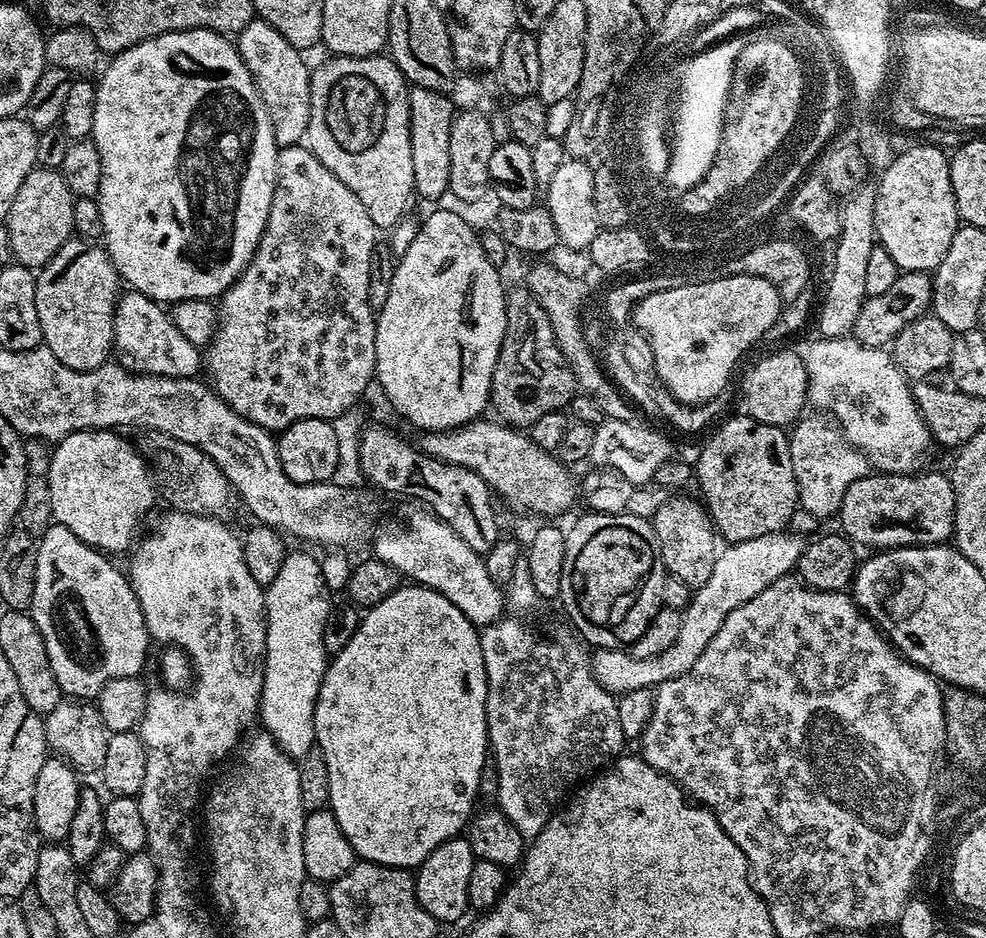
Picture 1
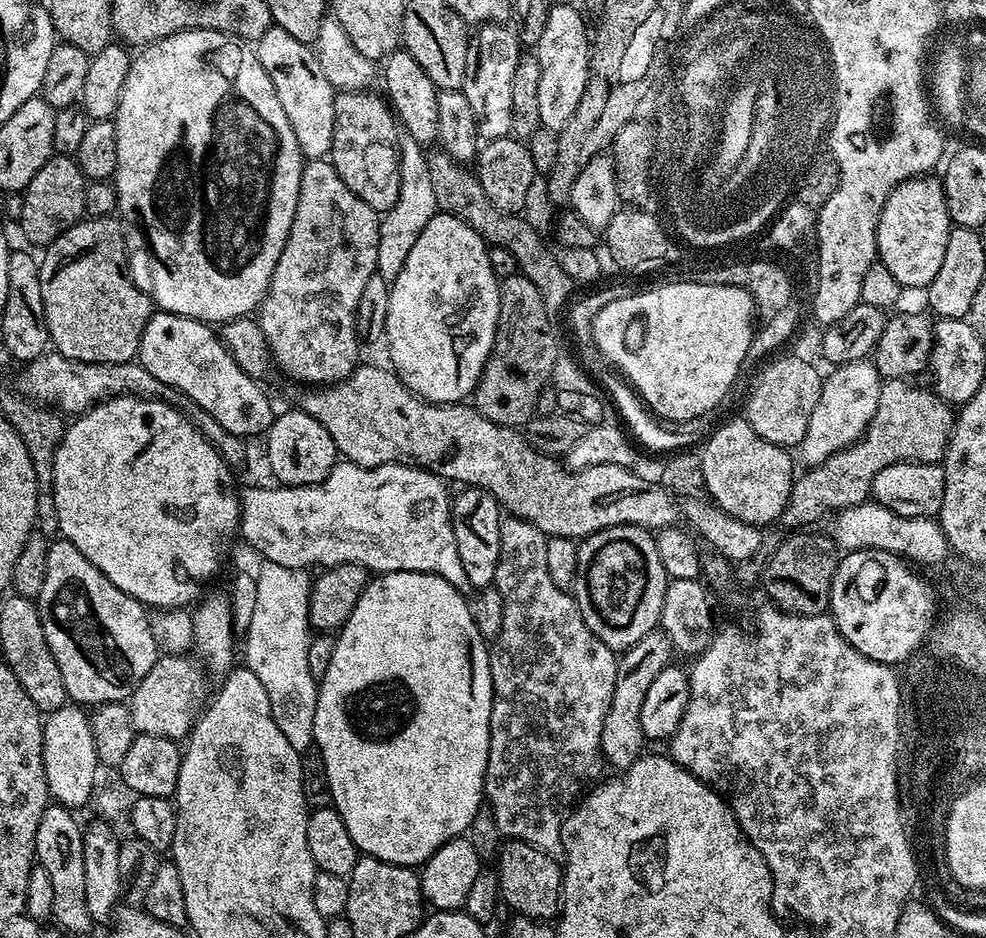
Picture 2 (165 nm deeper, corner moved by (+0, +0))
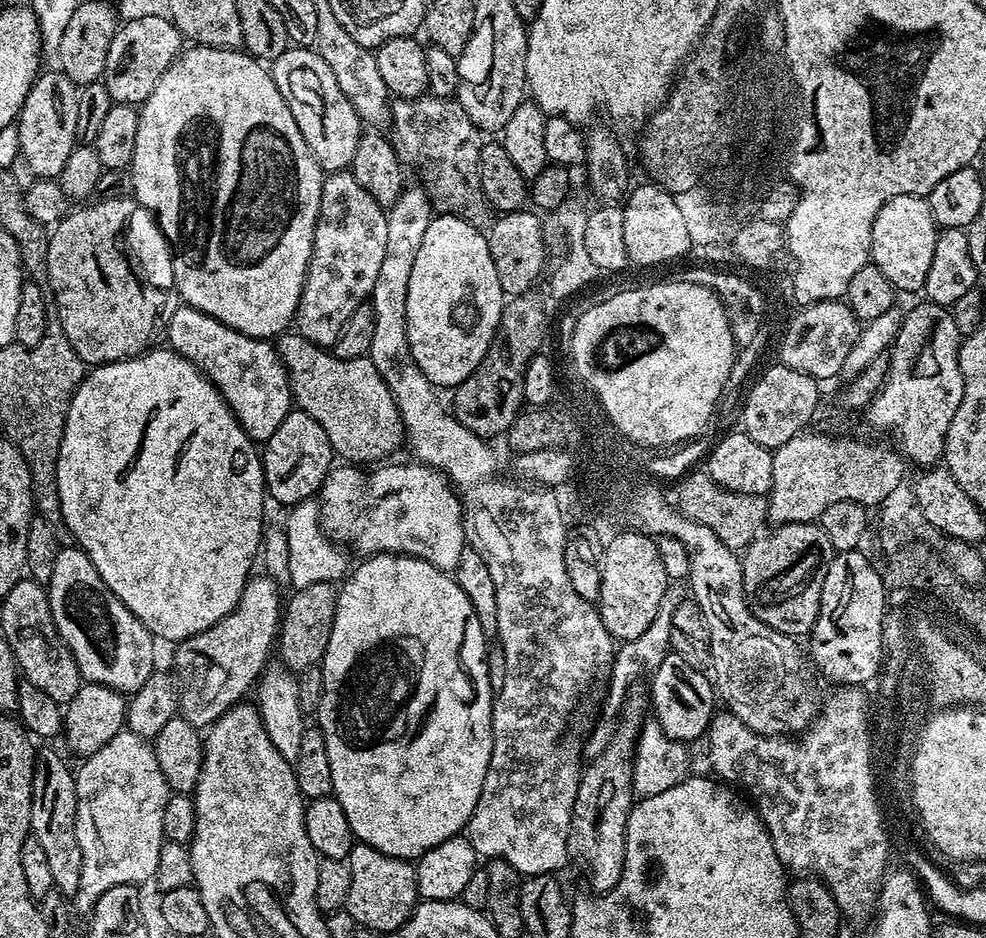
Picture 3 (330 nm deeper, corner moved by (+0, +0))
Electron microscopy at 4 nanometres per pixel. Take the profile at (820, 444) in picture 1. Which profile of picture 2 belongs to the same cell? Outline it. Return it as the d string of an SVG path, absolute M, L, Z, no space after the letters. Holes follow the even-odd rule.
M871 359L855 360L849 364L833 367L831 371L832 373L829 376L827 373L823 377L818 403L814 405L814 411L810 414L810 422L806 425L806 438L802 438L802 442L798 446L798 460L799 463L801 460L804 466L812 466L808 464L827 465L831 456L837 456L845 448L851 448L863 436L864 431L868 429L868 423L876 417L876 411L878 410L882 377Z

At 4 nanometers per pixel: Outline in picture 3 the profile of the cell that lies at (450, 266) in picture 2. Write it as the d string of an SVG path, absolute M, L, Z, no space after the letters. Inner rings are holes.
M440 214L422 237L422 250L414 258L414 270L410 274L410 290L406 290L406 338L418 362L418 370L433 386L455 386L475 370L492 344L494 330L500 326L502 293L498 286L498 274L492 271L490 250L483 239L476 240L476 228L472 224L460 224L456 214Z

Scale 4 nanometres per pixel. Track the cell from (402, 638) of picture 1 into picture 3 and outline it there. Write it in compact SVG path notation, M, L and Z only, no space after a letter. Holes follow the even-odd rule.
M377 554L360 563L364 564L351 569L336 598L334 630L322 661L324 693L318 709L318 726L326 738L326 751L330 753L330 775L334 777L332 796L340 803L342 810L346 810L346 822L350 822L353 837L361 844L382 850L382 854L412 862L434 846L446 842L451 836L461 835L467 829L474 806L478 806L478 798L482 794L482 782L486 782L486 770L490 766L492 753L494 699L488 677L486 637L478 622L478 614L474 614L474 606L470 606L470 598L462 594L458 582L449 573L430 566L430 562L425 560L399 554Z

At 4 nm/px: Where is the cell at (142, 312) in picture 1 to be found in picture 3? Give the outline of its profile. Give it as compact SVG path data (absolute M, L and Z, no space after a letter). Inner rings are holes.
M187 306L174 310L166 329L167 336L167 347L207 376L253 442L268 440L270 434L274 434L274 430L278 430L289 412L293 411L288 372L275 347L267 339L242 334L218 318Z

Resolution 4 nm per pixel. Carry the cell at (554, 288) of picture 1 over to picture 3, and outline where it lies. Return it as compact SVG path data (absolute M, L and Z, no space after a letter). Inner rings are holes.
M429 95L393 107L390 126L396 130L394 143L403 159L424 171L422 187L428 193L433 209L440 214L464 214L467 208L484 200L480 189L479 152L485 141L481 129L470 122L470 114L462 110L459 99Z

